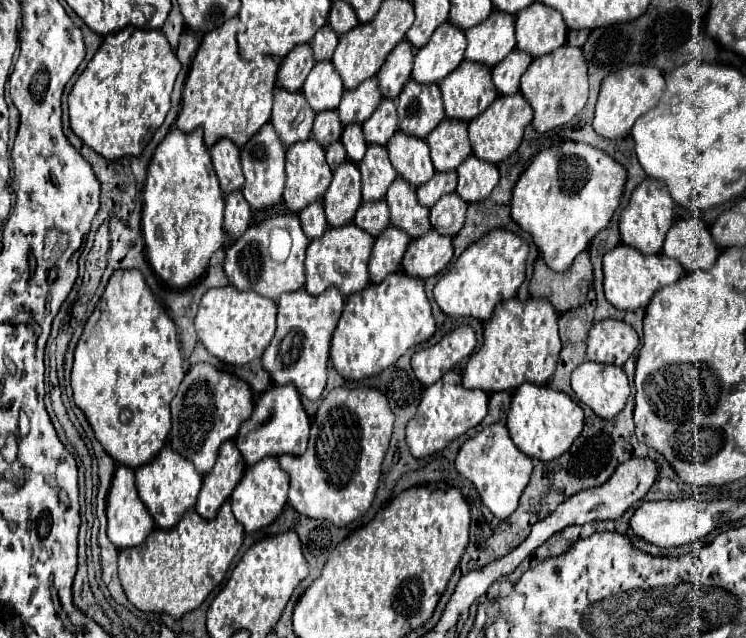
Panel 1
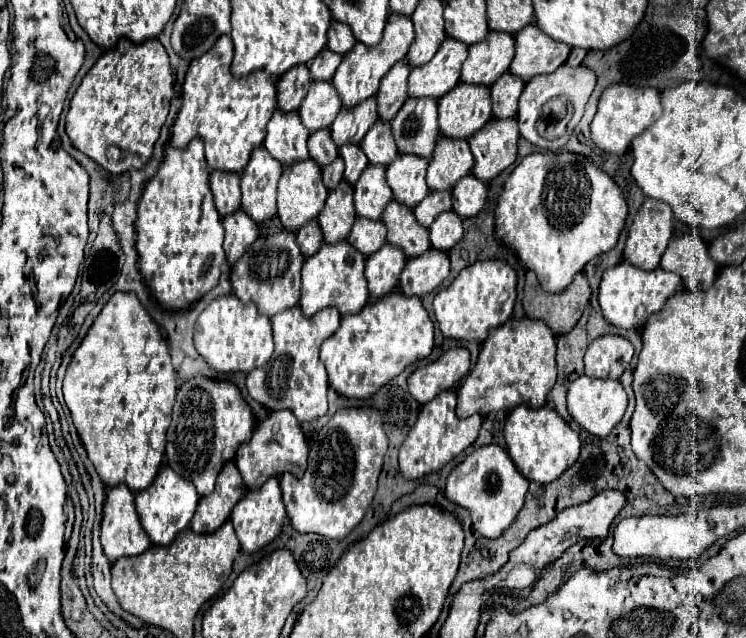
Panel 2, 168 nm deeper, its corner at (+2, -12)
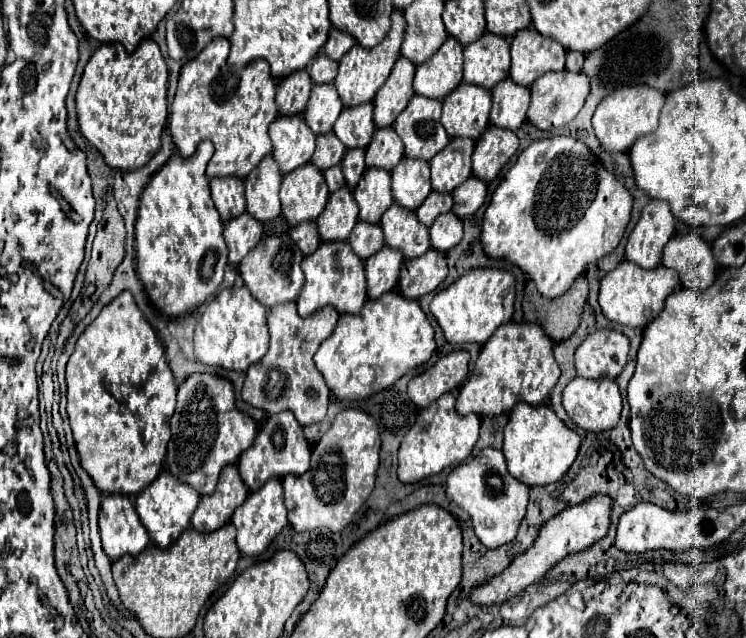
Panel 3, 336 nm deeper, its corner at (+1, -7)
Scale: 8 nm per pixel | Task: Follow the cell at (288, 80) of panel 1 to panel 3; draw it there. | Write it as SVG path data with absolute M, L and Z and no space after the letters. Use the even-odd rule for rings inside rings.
M306 69L294 71L288 75L288 79L282 79L276 91L276 105L282 115L296 115L302 113L306 107L306 101L310 97L312 89L312 77Z

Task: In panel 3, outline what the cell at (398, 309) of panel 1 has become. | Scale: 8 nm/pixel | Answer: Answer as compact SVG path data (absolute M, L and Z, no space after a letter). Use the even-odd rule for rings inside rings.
M390 291L380 299L368 299L358 315L340 315L332 335L316 351L314 363L338 399L356 401L390 387L412 367L426 363L434 349L434 329L418 301Z

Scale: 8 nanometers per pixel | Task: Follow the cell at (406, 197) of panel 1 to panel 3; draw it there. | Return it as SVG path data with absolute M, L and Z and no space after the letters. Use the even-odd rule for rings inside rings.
M392 203L380 219L386 245L400 249L406 259L424 255L430 249L428 227L418 221L416 213Z

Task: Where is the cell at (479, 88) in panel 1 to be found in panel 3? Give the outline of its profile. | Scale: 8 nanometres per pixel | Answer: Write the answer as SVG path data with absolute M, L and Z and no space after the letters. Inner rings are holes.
M460 83L444 97L440 121L450 137L478 139L488 127L490 107L490 91L484 91L484 87L472 87L472 83Z

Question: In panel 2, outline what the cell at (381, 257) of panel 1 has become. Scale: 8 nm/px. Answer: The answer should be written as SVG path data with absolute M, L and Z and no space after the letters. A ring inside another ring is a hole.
M385 244L379 252L375 252L367 258L365 278L369 282L371 300L379 300L397 288L399 274L403 270L405 262L407 262L407 258L403 256L403 250L391 246L391 244Z

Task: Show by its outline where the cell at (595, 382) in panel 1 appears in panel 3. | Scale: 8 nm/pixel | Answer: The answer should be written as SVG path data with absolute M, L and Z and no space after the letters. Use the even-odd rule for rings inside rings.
M576 375L568 387L562 391L562 405L568 417L586 431L608 431L614 429L620 421L622 397L616 379L586 379Z

